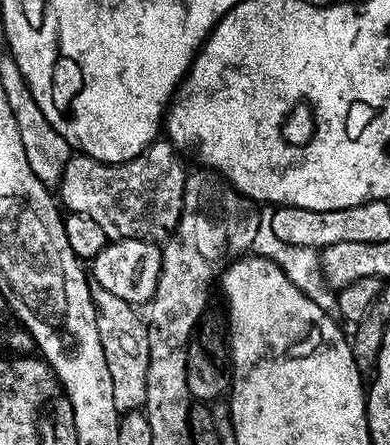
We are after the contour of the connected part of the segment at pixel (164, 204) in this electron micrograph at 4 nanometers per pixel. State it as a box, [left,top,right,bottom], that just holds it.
[58,138,189,242]

